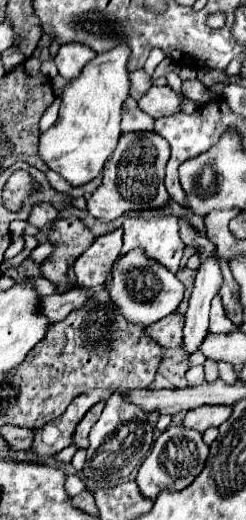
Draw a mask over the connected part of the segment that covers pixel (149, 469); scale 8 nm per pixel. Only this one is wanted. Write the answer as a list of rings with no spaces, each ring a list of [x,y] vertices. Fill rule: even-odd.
[[[182,424],[168,426],[158,436],[150,456],[140,466],[138,476],[136,476],[136,484],[138,484],[140,492],[150,500],[156,500],[156,496],[162,490],[180,492],[180,490],[188,488],[198,478],[198,474],[202,472],[202,468],[206,464],[206,458],[208,458],[208,444],[202,440],[200,432],[196,432],[192,428],[184,428]]]

